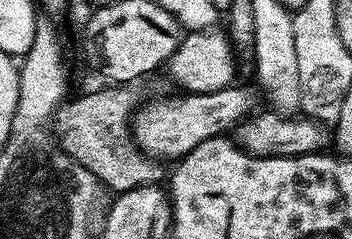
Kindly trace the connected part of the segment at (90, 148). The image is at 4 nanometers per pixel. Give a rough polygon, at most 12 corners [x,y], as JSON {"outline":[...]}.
{"outline":[[133,83],[57,106],[60,152],[106,190],[162,180],[131,122]]}

